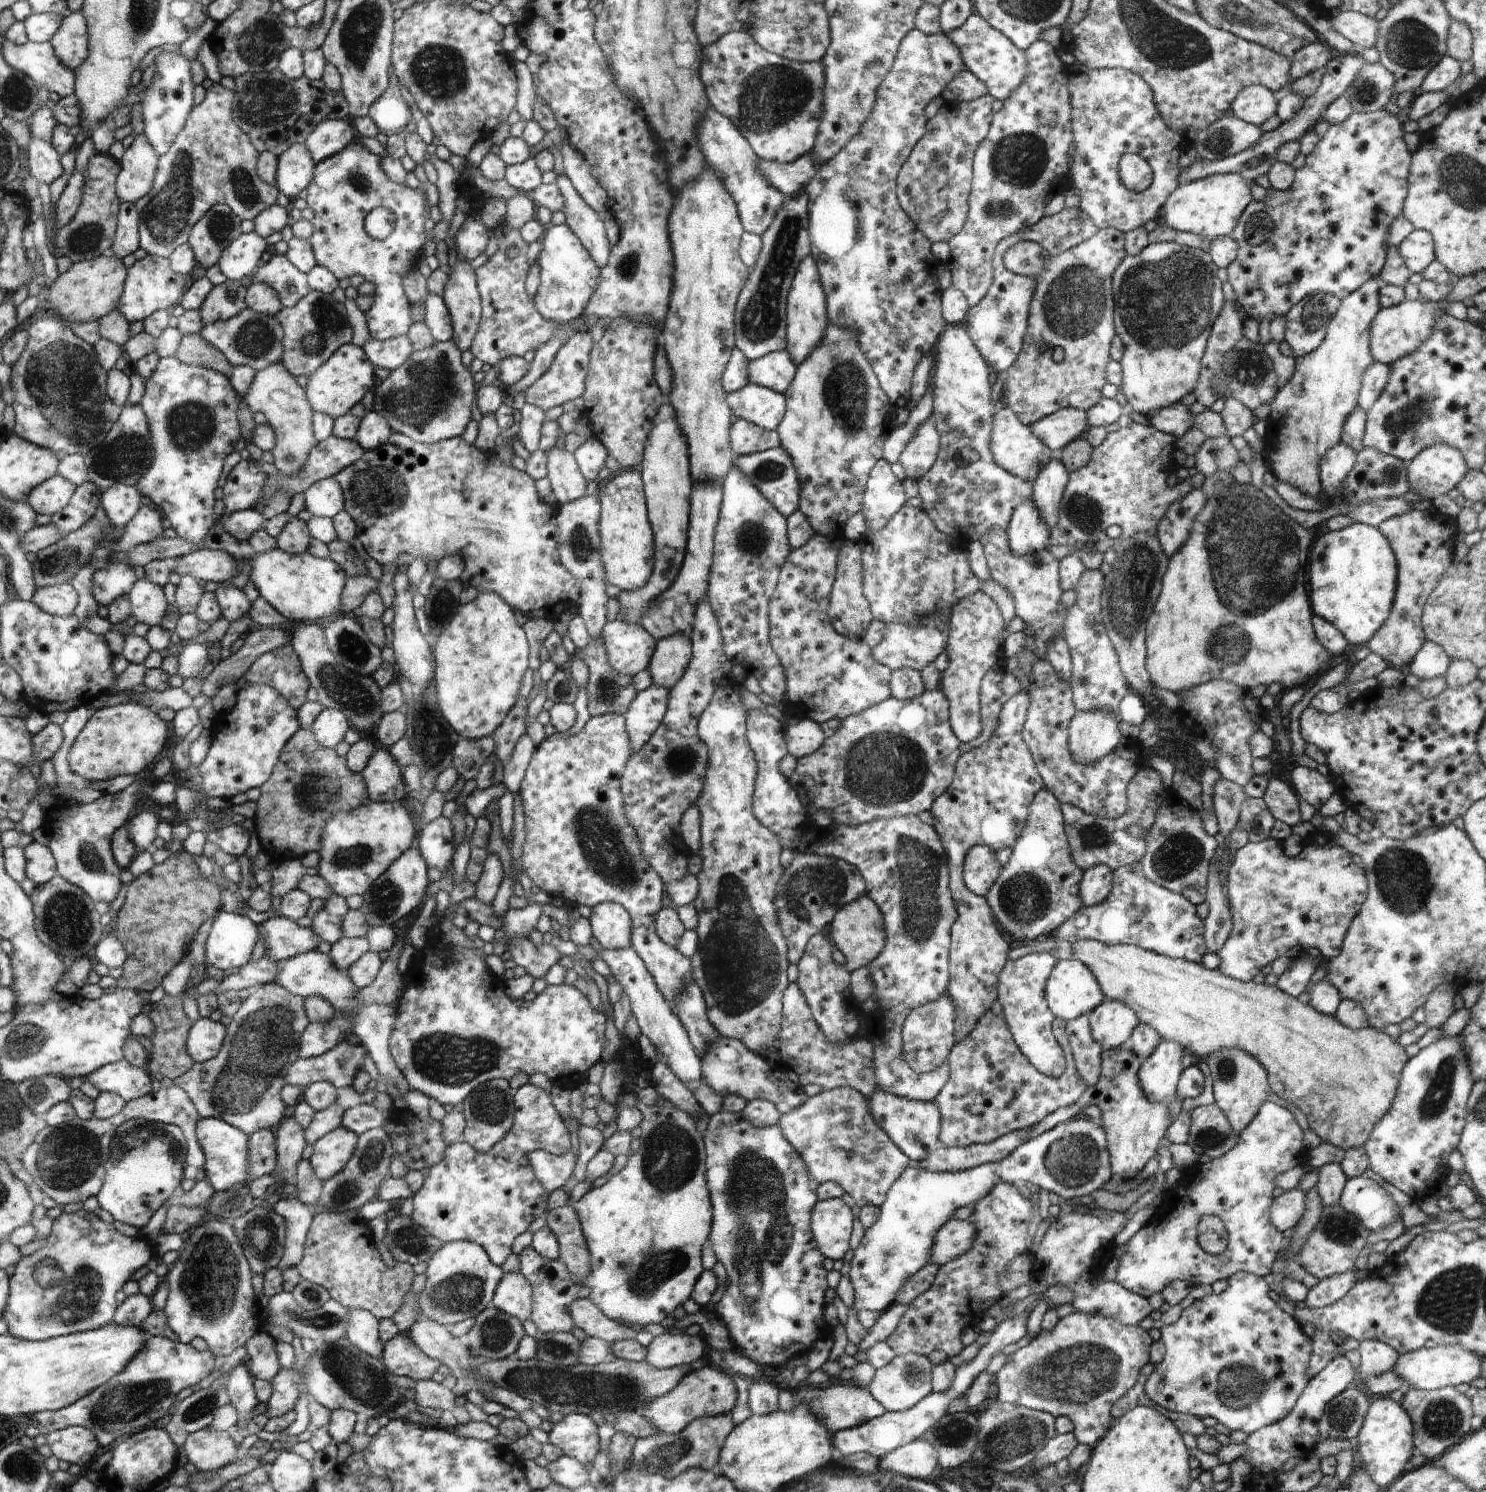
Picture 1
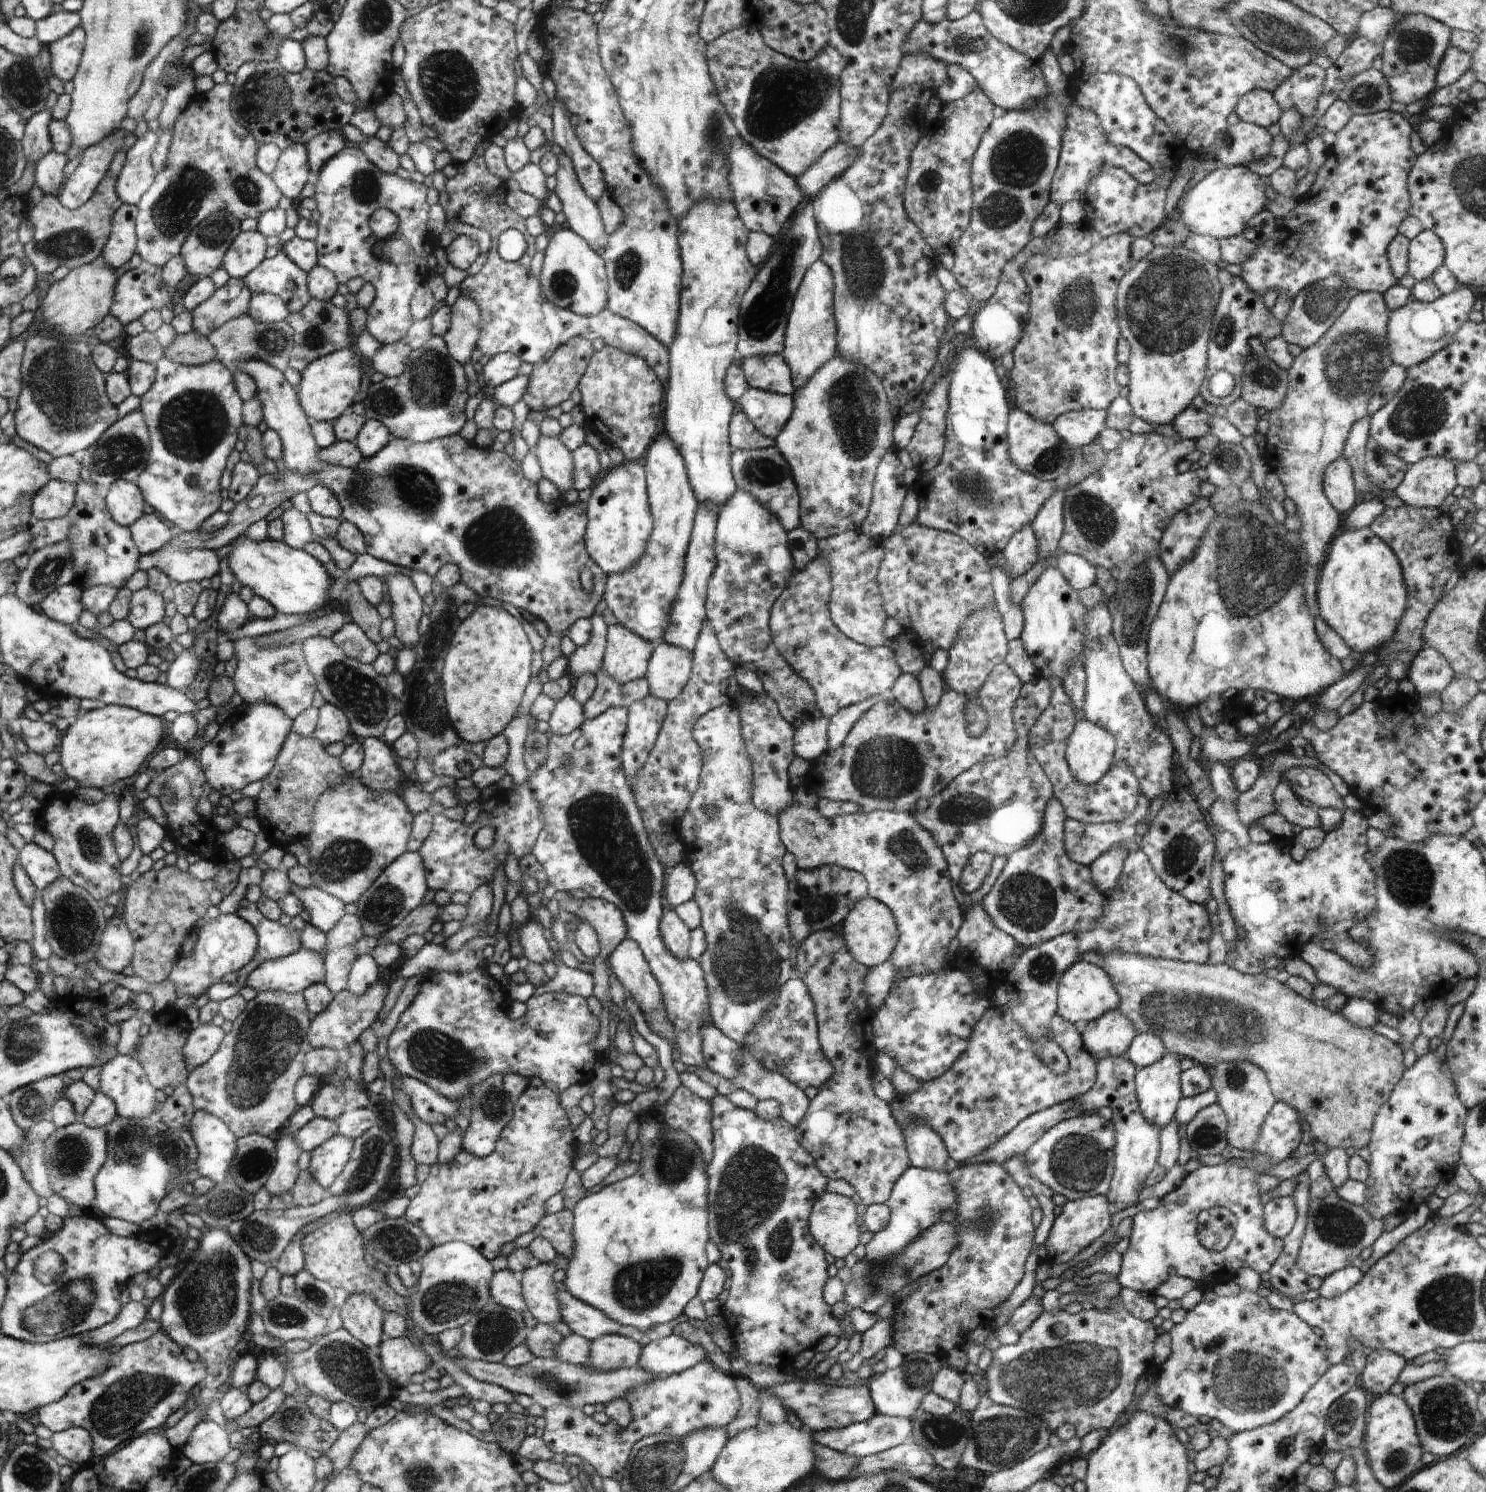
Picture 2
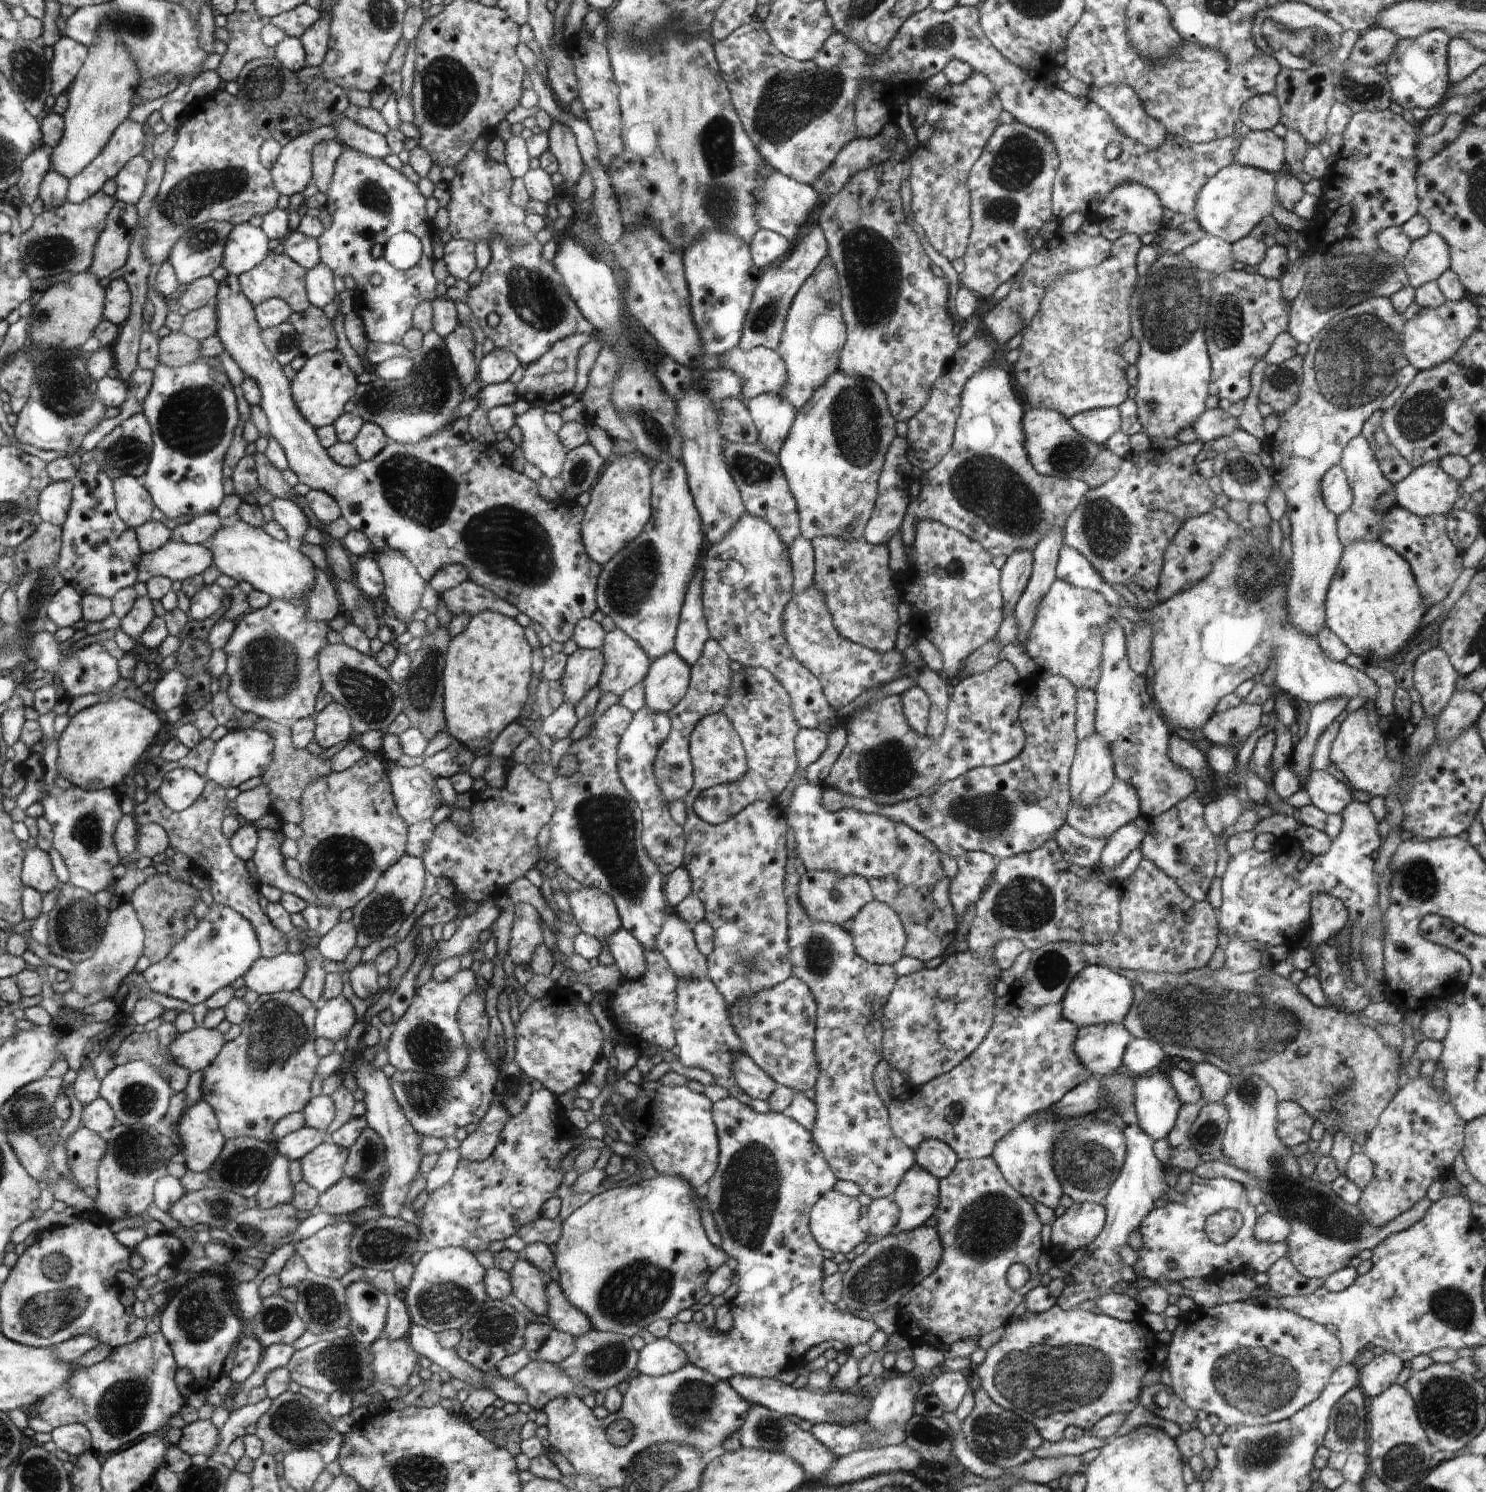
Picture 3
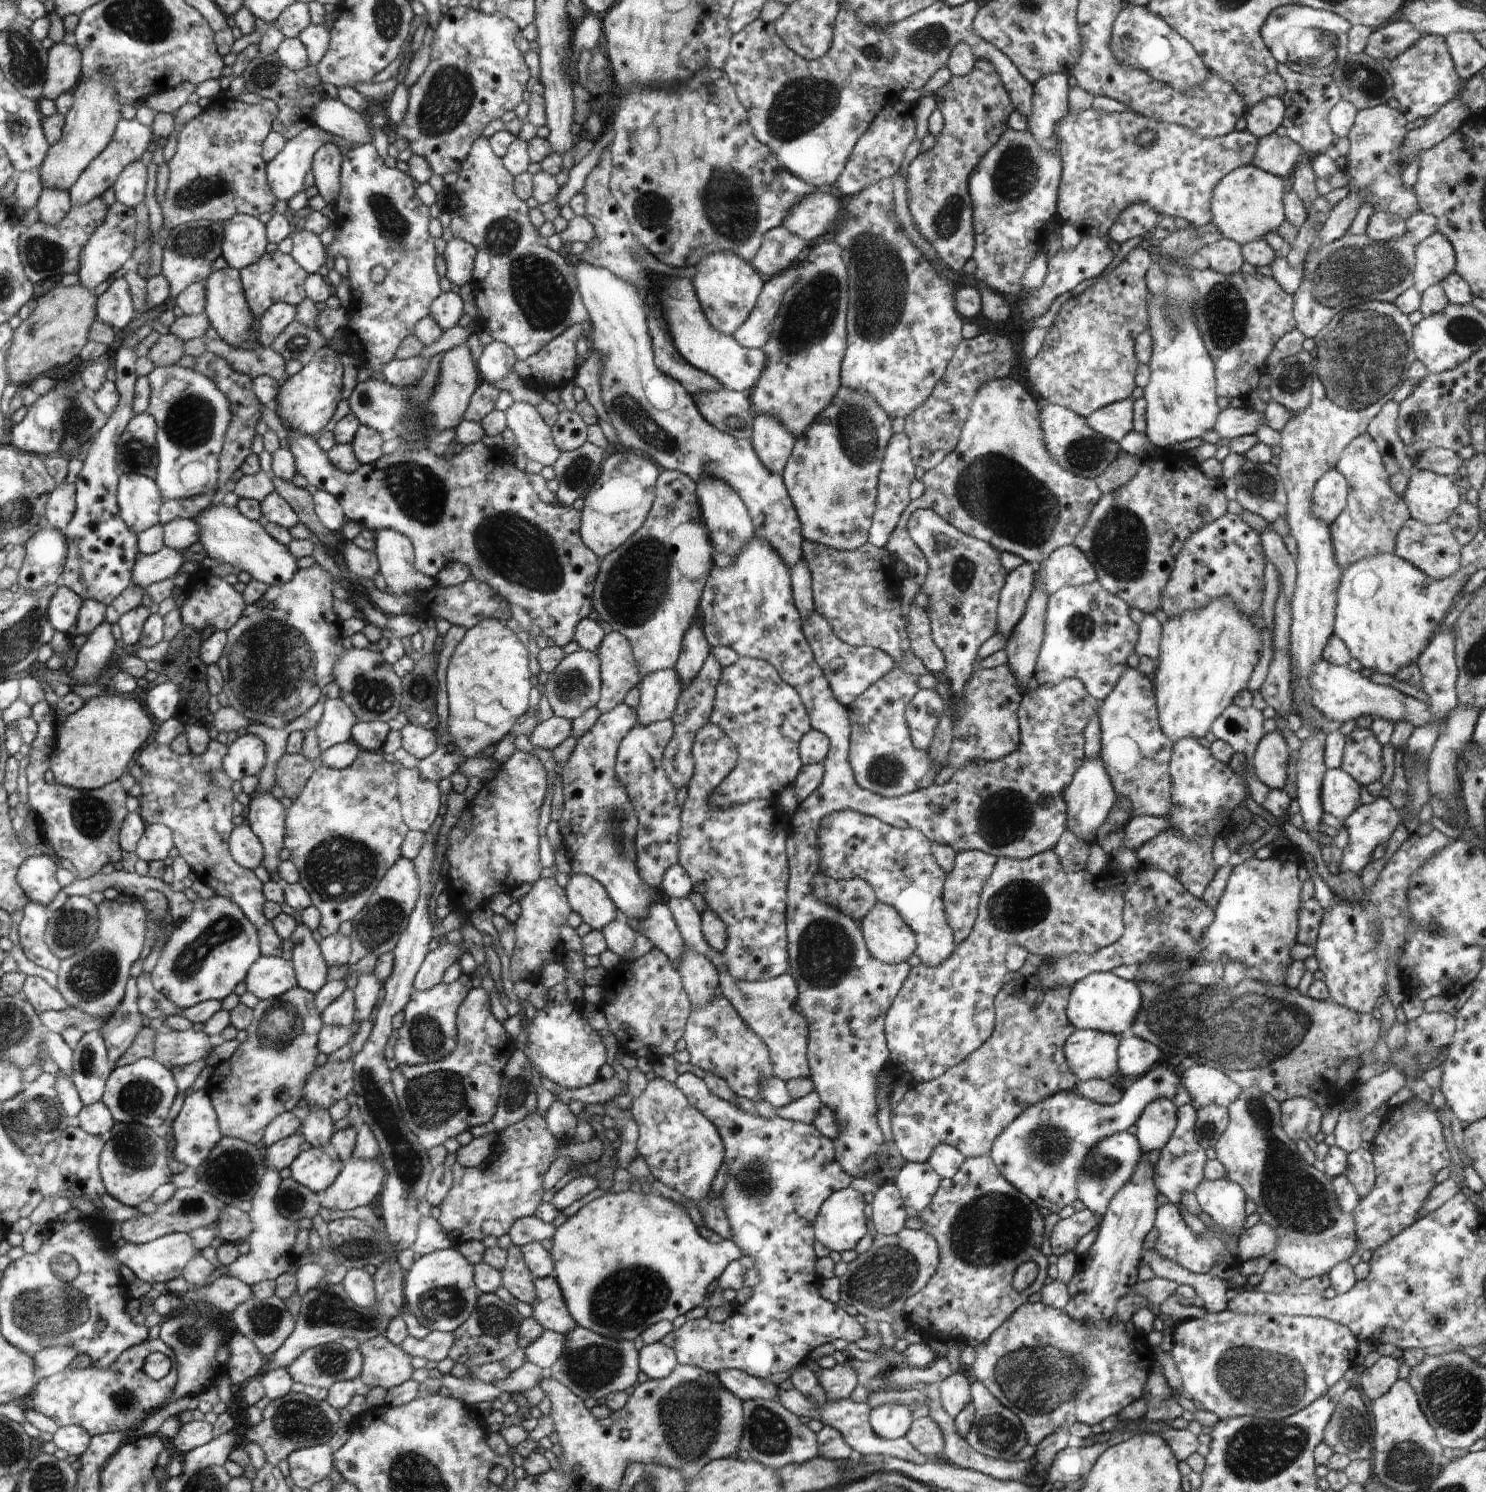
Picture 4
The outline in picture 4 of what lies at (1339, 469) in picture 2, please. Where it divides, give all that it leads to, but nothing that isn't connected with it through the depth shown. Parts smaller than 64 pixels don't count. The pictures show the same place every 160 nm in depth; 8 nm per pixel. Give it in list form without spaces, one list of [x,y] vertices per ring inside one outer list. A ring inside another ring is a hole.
[[[1336,467],[1327,470],[1312,493],[1313,515],[1330,526],[1346,506],[1348,489],[1347,480]]]

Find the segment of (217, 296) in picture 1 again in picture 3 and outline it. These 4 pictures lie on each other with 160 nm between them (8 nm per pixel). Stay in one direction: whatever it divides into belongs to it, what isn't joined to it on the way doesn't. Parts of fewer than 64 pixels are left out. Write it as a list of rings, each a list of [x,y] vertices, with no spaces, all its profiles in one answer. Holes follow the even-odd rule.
[[[213,299],[211,303],[206,304],[203,308],[189,311],[186,316],[183,316],[184,322],[181,332],[186,333],[187,336],[194,337],[195,340],[200,342],[215,336],[218,330],[216,306],[218,306],[218,300]]]

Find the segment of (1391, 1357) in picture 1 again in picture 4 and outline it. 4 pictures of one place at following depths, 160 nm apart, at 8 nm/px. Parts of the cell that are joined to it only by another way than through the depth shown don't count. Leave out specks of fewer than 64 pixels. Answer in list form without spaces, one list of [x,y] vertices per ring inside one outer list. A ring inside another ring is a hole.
[[[1381,1357],[1375,1364],[1365,1368],[1360,1376],[1362,1392],[1374,1400],[1386,1394],[1398,1379],[1398,1362],[1391,1357]]]

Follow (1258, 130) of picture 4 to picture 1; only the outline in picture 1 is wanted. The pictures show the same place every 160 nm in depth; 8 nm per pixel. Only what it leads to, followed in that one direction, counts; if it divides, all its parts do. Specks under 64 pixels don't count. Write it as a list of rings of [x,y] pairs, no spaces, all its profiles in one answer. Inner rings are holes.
[[[1252,84],[1242,88],[1230,106],[1237,118],[1261,127],[1264,122],[1277,114],[1277,102],[1277,94],[1260,84]]]

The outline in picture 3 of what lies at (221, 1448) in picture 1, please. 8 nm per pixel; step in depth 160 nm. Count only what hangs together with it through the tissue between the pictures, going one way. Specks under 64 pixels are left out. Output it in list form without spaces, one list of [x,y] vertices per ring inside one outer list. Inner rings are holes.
[[[196,1420],[182,1429],[182,1437],[177,1444],[190,1458],[195,1455],[213,1457],[219,1448],[221,1433],[211,1420]]]

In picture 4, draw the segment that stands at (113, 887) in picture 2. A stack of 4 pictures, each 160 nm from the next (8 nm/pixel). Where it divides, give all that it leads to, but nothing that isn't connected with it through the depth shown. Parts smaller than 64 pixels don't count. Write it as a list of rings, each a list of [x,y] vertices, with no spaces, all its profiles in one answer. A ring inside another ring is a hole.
[[[44,699],[32,709],[32,715],[39,722],[39,733],[28,754],[26,775],[29,803],[33,811],[40,813],[44,824],[44,840],[52,845],[58,856],[71,860],[82,879],[87,879],[104,864],[116,864],[122,858],[118,832],[129,813],[126,810],[126,792],[118,780],[94,791],[46,783],[44,772],[49,769],[49,758],[55,747],[55,709]]]

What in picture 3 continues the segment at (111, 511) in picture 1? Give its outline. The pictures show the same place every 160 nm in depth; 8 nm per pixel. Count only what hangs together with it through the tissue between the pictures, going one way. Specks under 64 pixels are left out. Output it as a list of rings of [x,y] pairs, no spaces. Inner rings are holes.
[[[129,475],[120,476],[114,480],[114,490],[119,517],[128,526],[135,530],[151,520],[154,506],[141,479]]]

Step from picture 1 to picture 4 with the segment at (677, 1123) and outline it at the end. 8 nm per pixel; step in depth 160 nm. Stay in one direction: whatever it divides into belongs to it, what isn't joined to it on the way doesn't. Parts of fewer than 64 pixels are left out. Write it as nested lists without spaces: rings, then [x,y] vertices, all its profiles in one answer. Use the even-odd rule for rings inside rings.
[[[612,1191],[606,1192],[600,1198],[591,1200],[585,1204],[574,1216],[567,1219],[560,1220],[557,1223],[555,1233],[553,1236],[553,1246],[550,1250],[551,1257],[554,1263],[554,1272],[552,1276],[558,1281],[559,1287],[562,1289],[562,1295],[567,1304],[567,1308],[571,1313],[572,1318],[576,1321],[578,1326],[591,1330],[596,1334],[612,1337],[613,1339],[624,1339],[627,1341],[634,1341],[635,1338],[642,1335],[642,1332],[654,1323],[667,1320],[672,1322],[676,1316],[686,1314],[688,1310],[701,1306],[706,1298],[708,1286],[710,1282],[718,1280],[718,1276],[723,1274],[722,1270],[726,1270],[728,1266],[744,1254],[732,1239],[728,1239],[722,1243],[712,1243],[710,1240],[704,1240],[698,1230],[690,1222],[690,1218],[686,1212],[682,1212],[682,1208],[670,1199],[662,1197],[658,1193],[651,1193],[648,1195],[637,1194],[634,1191],[622,1191],[614,1193]]]

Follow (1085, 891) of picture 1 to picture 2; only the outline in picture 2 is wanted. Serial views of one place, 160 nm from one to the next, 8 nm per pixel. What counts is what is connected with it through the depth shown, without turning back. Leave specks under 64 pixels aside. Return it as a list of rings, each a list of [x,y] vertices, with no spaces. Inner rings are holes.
[[[1112,848],[1110,852],[1100,856],[1090,866],[1092,884],[1096,890],[1103,895],[1112,890],[1118,882],[1122,873],[1123,863],[1126,859],[1126,852],[1120,848]]]

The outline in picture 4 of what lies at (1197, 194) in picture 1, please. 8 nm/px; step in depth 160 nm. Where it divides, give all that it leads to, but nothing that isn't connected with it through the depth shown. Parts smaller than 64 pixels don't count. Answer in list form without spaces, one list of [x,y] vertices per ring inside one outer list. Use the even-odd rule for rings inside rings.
[[[1252,164],[1229,172],[1214,189],[1211,200],[1213,223],[1224,239],[1237,242],[1241,247],[1262,239],[1267,232],[1278,230],[1284,222],[1283,196],[1288,180],[1266,172]]]

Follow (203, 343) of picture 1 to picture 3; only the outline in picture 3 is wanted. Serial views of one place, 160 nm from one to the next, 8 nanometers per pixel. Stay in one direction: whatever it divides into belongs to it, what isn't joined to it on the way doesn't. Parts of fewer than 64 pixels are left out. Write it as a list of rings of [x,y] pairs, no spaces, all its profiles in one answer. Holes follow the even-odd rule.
[[[170,332],[160,339],[158,359],[169,368],[184,367],[203,354],[201,346],[200,341],[184,332]]]

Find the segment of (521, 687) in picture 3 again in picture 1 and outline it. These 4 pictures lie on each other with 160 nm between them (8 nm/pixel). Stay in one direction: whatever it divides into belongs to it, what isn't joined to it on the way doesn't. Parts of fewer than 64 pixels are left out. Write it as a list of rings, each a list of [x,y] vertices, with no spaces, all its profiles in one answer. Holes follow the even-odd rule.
[[[482,592],[469,604],[462,604],[454,617],[442,625],[433,644],[435,656],[436,700],[438,708],[457,737],[484,739],[503,724],[508,710],[514,706],[522,676],[528,668],[528,642],[524,630],[518,626],[511,606],[496,592]]]

